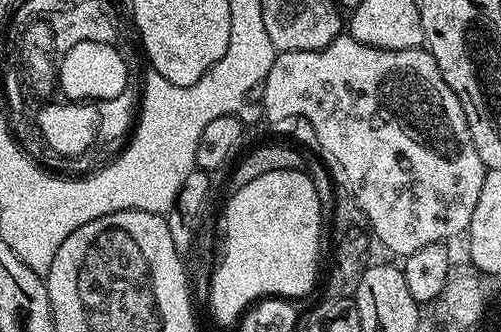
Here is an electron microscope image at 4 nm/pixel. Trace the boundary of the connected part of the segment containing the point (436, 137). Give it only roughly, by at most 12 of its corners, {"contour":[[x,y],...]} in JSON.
{"contour":[[284,50],[302,120],[370,233],[462,235],[485,167],[430,50]]}

